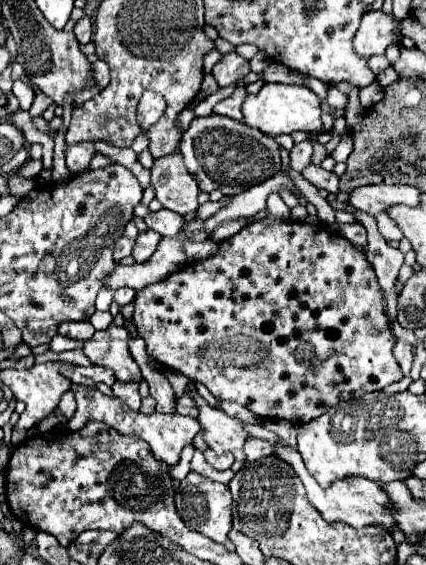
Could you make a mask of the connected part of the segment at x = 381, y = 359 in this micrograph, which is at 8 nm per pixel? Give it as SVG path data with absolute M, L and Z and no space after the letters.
M264 218L260 222L250 224L236 236L220 242L218 252L214 256L200 262L188 262L182 270L178 270L170 278L142 288L134 300L132 320L138 328L138 334L146 340L146 350L154 360L188 376L194 382L202 382L218 400L234 400L250 408L256 416L262 416L262 418L276 418L276 420L288 420L292 424L304 424L326 414L328 408L336 406L342 400L360 398L366 392L382 390L386 384L392 384L404 378L402 368L392 354L396 336L392 332L392 322L386 314L384 292L378 284L372 264L366 258L366 252L362 248L352 246L344 236L328 232L322 224L306 224L306 222L296 222L296 220L272 220L272 218Z

